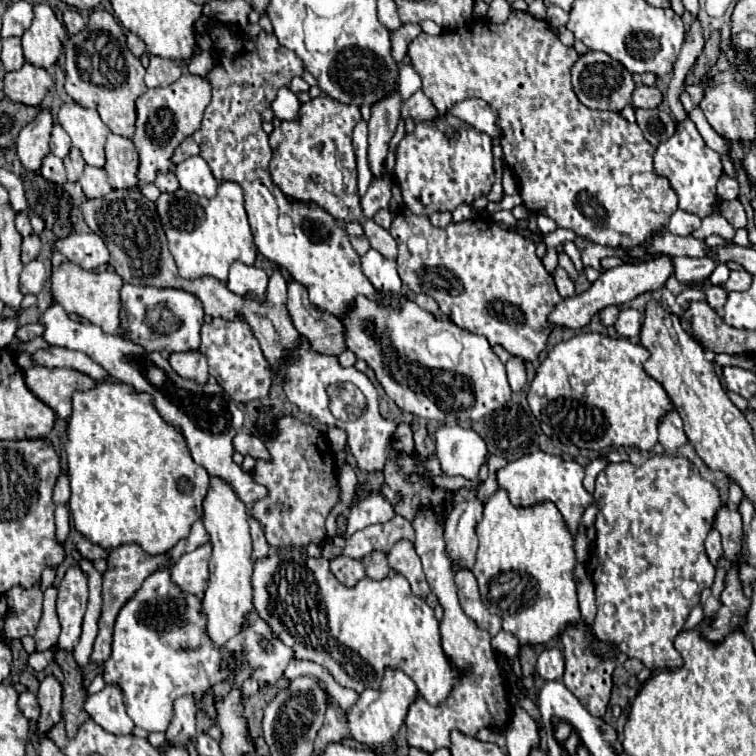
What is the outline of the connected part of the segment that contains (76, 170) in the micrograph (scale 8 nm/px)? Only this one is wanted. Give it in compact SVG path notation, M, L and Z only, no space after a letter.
M78 148L70 150L70 154L64 158L64 166L66 166L66 172L68 172L68 182L78 182L80 176L82 176L82 170L86 166Z

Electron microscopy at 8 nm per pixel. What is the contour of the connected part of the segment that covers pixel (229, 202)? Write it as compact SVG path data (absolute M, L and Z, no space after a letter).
M222 182L216 198L212 200L186 190L160 194L156 210L182 278L212 276L226 284L232 262L244 262L248 266L254 264L258 250L244 210L244 192L236 182Z

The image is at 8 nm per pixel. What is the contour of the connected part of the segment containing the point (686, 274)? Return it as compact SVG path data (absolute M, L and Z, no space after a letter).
M712 256L704 258L676 258L674 260L674 276L678 282L700 282L706 278L706 274L712 274L718 262Z

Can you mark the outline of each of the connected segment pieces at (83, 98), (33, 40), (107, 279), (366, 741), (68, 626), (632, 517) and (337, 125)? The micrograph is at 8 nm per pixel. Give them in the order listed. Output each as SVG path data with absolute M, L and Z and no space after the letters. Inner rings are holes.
M96 8L90 14L86 30L68 38L68 42L64 44L64 56L68 96L72 96L74 102L78 102L84 108L98 110L102 122L114 134L132 138L136 122L134 102L142 92L146 92L144 66L126 48L126 36L116 18L102 8Z
M48 4L34 6L34 22L22 36L26 62L40 68L54 66L62 54L60 36L66 36L66 30L64 34L62 30L62 22L56 18L54 10Z
M64 262L58 268L52 270L52 296L54 300L70 314L78 314L92 324L100 326L104 334L124 334L122 320L120 320L120 288L122 288L122 278L116 272L102 272L94 274L88 270L82 270L80 266L72 262Z
M386 670L384 682L380 690L364 690L358 702L348 710L348 724L352 730L352 738L360 744L368 746L376 754L390 754L396 750L394 736L402 728L410 704L418 698L418 688L402 670Z
M72 566L66 570L60 586L58 586L58 602L56 612L60 618L60 638L58 648L72 652L74 646L80 640L80 628L82 618L86 612L86 600L88 600L88 582L84 572L78 566Z
M652 456L642 466L608 462L596 478L594 498L598 500L598 534L590 568L598 606L594 636L616 644L618 652L642 660L650 670L680 668L682 656L674 648L674 638L701 591L714 580L704 540L722 506L718 490L692 470L686 458Z
M328 96L312 98L310 102L300 104L300 118L294 122L282 122L270 134L272 160L270 160L270 176L272 182L288 196L300 202L312 202L332 214L336 220L344 222L360 222L362 208L358 206L358 190L356 190L356 154L352 148L352 128L360 122L360 110L354 104L340 104ZM316 174L318 182L310 182L310 176Z

